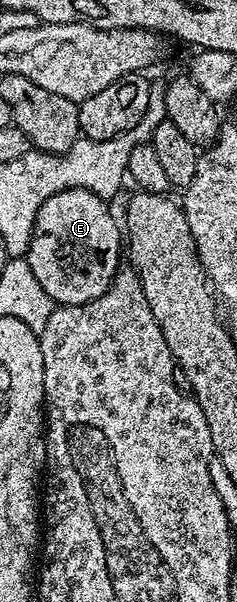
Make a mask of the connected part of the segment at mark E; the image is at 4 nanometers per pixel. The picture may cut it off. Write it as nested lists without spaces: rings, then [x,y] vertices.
[[[72,186],[55,192],[39,205],[31,226],[31,240],[27,243],[25,259],[29,270],[33,270],[33,278],[41,282],[41,290],[49,294],[52,302],[94,300],[104,292],[117,268],[111,261],[119,256],[117,226],[114,218],[107,213],[108,205],[90,187],[79,187]]]

